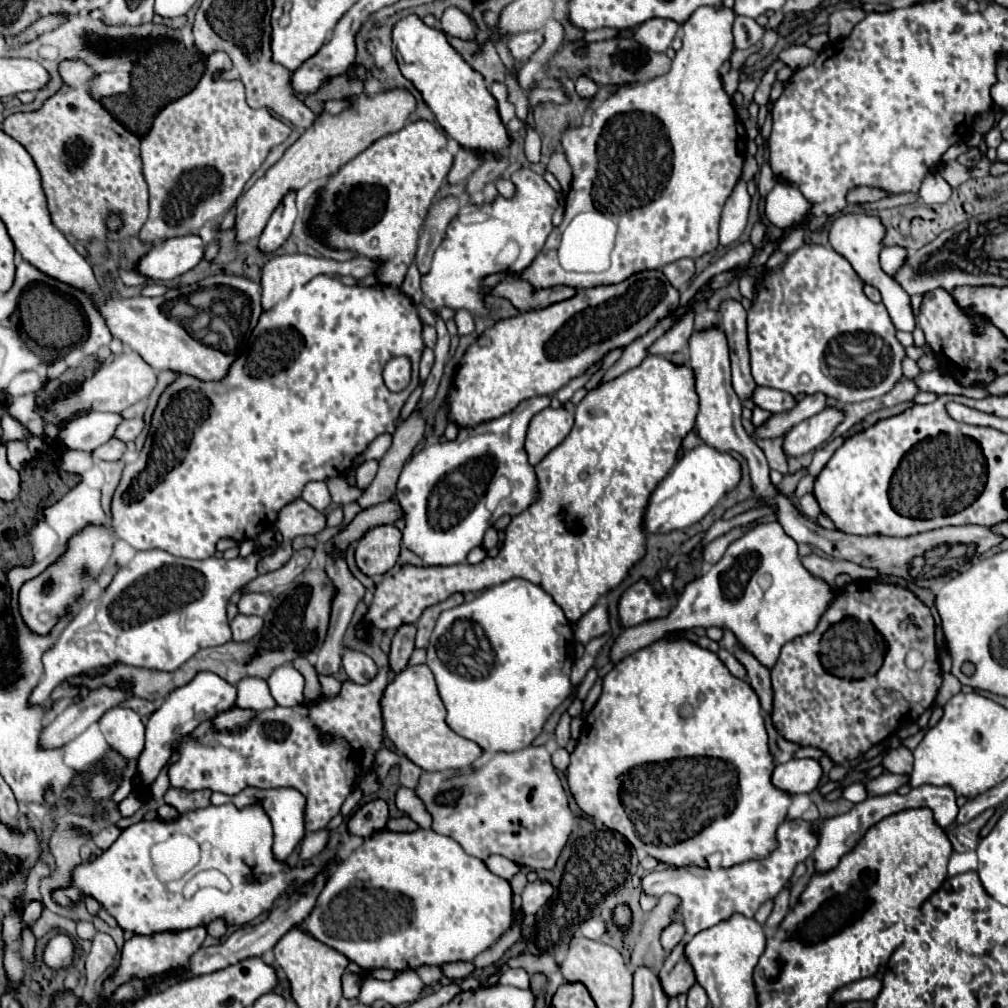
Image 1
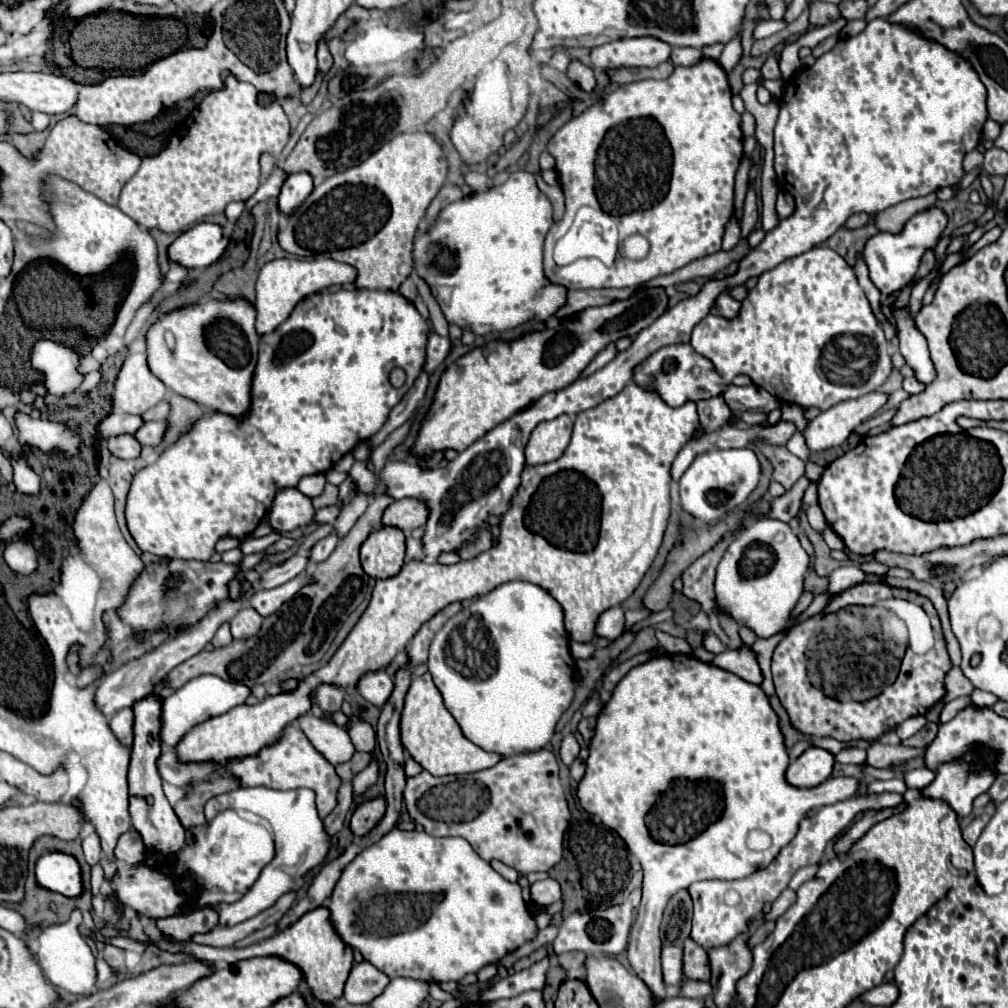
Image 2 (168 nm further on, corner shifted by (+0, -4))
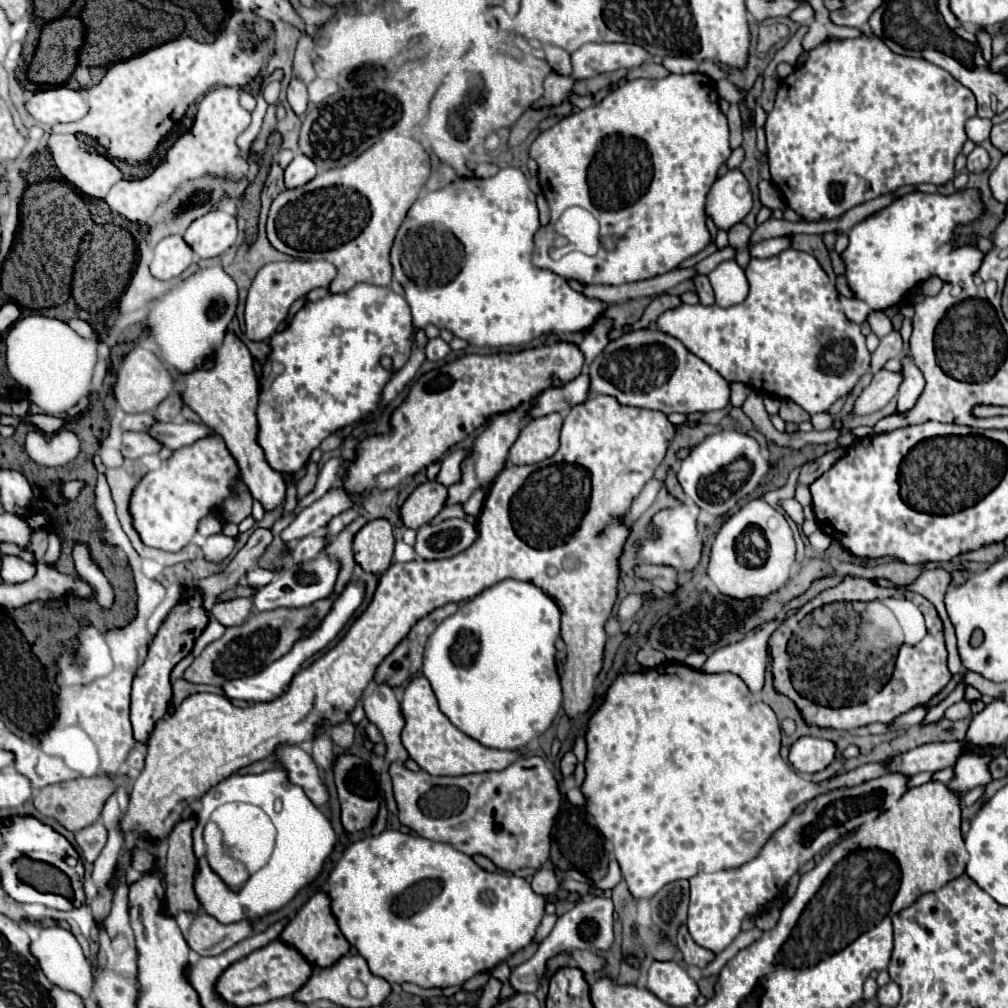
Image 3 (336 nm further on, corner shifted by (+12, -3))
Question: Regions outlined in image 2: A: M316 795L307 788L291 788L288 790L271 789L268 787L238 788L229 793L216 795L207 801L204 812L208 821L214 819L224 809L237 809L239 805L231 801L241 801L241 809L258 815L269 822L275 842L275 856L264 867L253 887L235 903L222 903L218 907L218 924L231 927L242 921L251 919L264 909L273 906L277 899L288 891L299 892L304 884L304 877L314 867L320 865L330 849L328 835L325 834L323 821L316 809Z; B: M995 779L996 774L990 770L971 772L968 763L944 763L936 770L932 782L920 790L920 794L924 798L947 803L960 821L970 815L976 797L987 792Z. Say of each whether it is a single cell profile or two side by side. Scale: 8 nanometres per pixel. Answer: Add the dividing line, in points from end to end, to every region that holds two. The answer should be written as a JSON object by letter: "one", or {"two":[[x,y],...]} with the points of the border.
{"A":"one","B":"one"}

